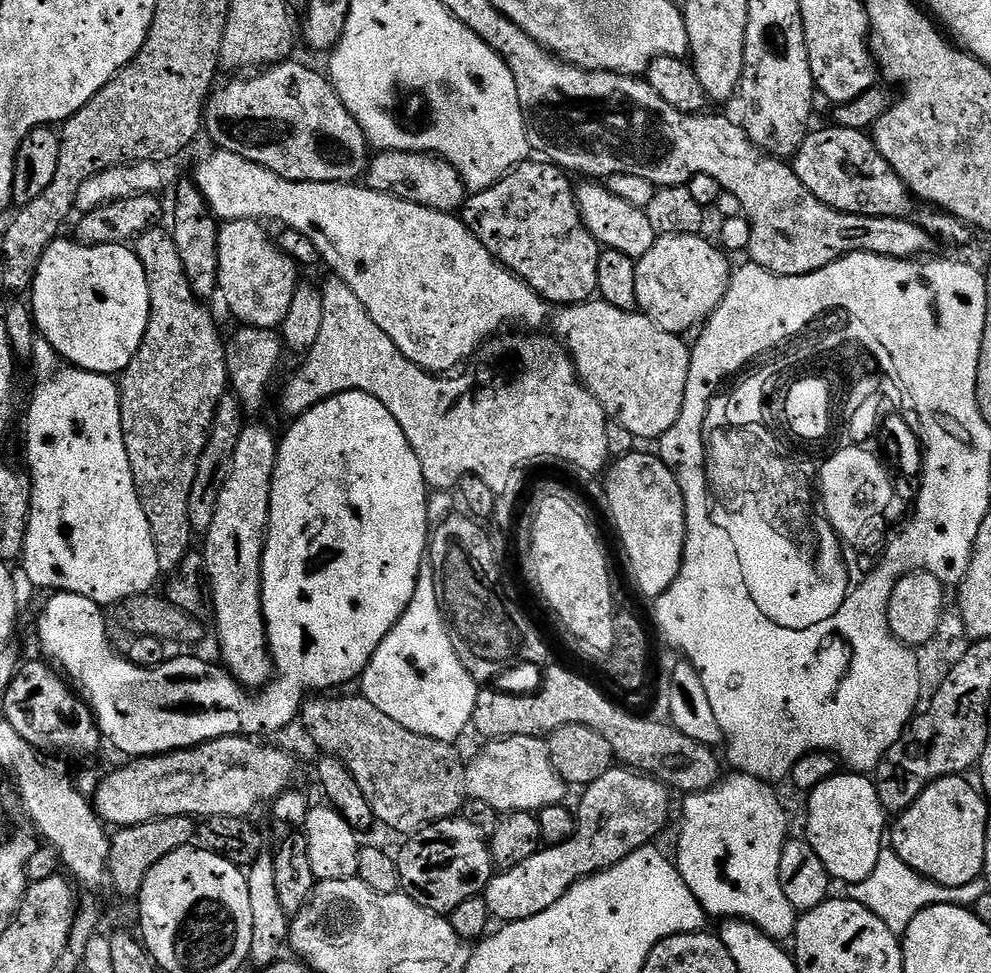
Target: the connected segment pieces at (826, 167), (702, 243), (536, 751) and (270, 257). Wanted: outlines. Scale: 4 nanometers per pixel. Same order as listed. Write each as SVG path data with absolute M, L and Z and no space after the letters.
M829 127L809 131L791 161L802 186L826 206L846 214L911 217L914 197L894 174L890 162L882 158L871 135L858 129Z
M700 234L657 235L654 246L650 246L650 250L646 250L646 254L642 254L642 258L636 261L634 274L636 306L643 315L650 318L650 322L654 322L654 326L662 326L662 330L667 332L688 334L695 324L703 325L722 302L732 281L734 264L728 261L731 259L715 243L712 245L710 241L703 240L704 238Z
M506 736L503 740L493 740L485 743L485 748L473 758L467 761L464 768L464 791L469 797L481 800L488 808L493 808L493 813L506 812L531 812L539 813L546 807L554 807L565 803L564 795L570 792L569 785L554 770L554 766L548 757L548 745L538 736Z
M229 220L219 225L217 234L217 282L219 295L224 295L224 304L241 320L241 325L252 330L276 330L283 325L286 310L290 310L290 298L294 298L301 283L298 265L270 237L264 233L265 225L255 220Z

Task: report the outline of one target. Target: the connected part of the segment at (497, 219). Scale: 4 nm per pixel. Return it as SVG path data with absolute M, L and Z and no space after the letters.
M551 162L518 165L494 186L469 195L462 209L462 219L467 228L476 235L478 242L490 250L505 268L521 276L533 288L541 300L552 306L583 304L597 295L598 258L602 248L596 243L580 217L576 205L576 188L571 184L569 173Z

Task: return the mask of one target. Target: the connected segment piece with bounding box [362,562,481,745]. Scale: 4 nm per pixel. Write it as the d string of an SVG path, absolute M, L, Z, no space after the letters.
M426 562L420 567L414 598L410 598L410 606L406 606L406 610L400 615L390 634L386 634L386 638L372 655L372 661L364 671L362 683L364 683L362 688L364 697L374 702L374 706L378 706L378 710L382 710L386 718L394 718L398 726L406 726L406 730L414 730L414 734L422 734L426 738L434 738L438 742L455 745L456 739L464 731L469 731L474 706L481 689L476 679L466 670L466 666L462 666L454 650L438 602L431 564Z

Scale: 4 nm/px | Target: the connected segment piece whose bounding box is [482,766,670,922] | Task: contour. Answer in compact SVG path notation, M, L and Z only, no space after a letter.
M613 766L606 774L602 774L602 778L587 785L585 792L588 793L580 800L575 832L567 841L541 847L539 852L526 858L526 862L507 870L497 871L492 881L486 885L482 895L486 906L490 906L490 914L497 921L525 920L534 914L542 914L542 910L550 910L550 906L554 906L554 902L558 902L558 898L562 898L562 894L566 894L570 886L622 862L639 848L651 845L655 841L652 839L663 830L664 823L668 820L669 789L652 776L627 766Z

